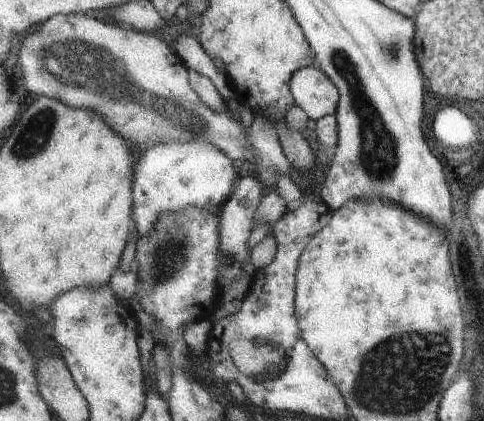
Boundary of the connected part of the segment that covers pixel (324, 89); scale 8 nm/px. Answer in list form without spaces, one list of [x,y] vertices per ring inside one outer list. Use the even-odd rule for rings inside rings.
[[[316,65],[298,69],[290,79],[290,92],[294,99],[294,104],[301,108],[308,118],[318,121],[327,115],[334,115],[338,94],[335,86],[328,80],[328,77]]]

